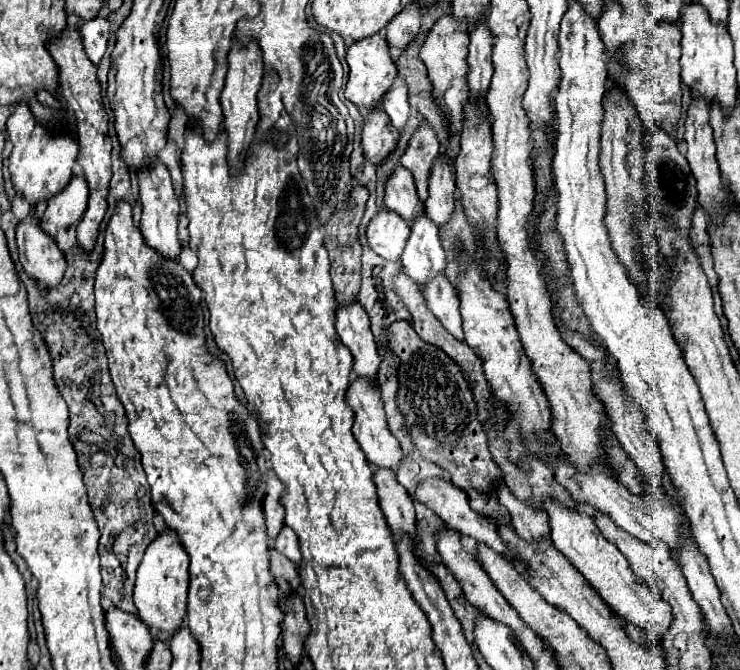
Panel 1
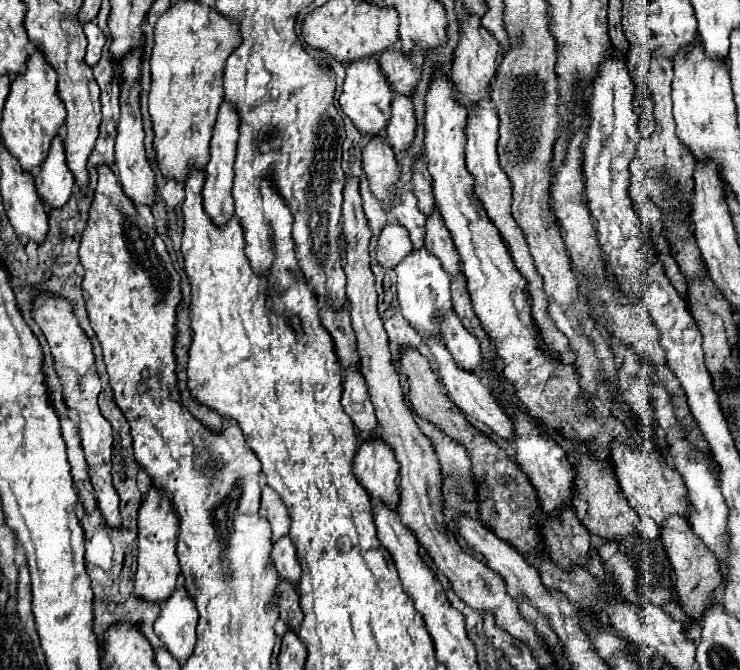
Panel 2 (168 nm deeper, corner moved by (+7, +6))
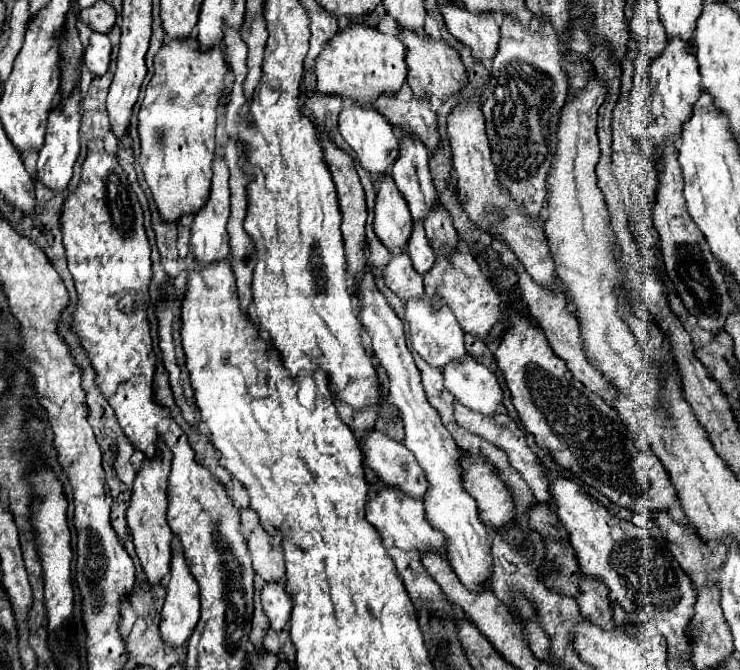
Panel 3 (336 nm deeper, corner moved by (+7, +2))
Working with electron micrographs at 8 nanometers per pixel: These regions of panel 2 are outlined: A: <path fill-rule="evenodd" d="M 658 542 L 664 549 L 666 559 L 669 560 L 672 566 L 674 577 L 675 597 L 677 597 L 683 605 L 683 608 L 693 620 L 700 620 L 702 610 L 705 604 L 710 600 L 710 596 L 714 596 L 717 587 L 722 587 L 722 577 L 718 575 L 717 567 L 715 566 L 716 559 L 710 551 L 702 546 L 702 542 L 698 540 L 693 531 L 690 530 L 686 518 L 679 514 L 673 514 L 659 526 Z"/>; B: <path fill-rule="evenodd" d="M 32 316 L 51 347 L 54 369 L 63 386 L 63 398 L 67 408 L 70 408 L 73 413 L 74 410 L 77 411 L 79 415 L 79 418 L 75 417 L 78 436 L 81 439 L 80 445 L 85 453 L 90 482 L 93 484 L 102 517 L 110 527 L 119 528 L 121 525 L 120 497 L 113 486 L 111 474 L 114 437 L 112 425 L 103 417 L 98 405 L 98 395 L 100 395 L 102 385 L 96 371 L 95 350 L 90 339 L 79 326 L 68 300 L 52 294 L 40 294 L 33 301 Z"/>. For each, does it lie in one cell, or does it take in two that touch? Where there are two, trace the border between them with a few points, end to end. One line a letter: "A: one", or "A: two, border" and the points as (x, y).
A: one
B: one

